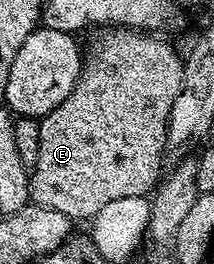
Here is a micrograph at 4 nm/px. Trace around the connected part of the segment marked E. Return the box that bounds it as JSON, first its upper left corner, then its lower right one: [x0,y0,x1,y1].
[30,29,183,221]

